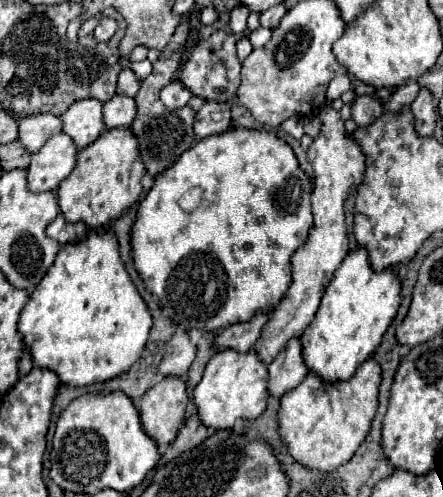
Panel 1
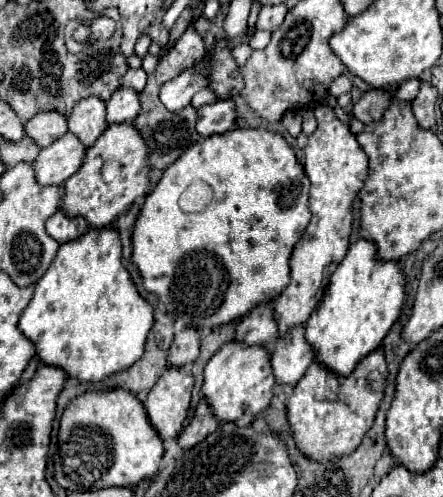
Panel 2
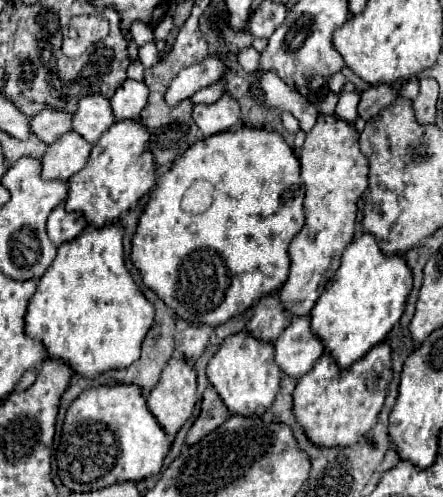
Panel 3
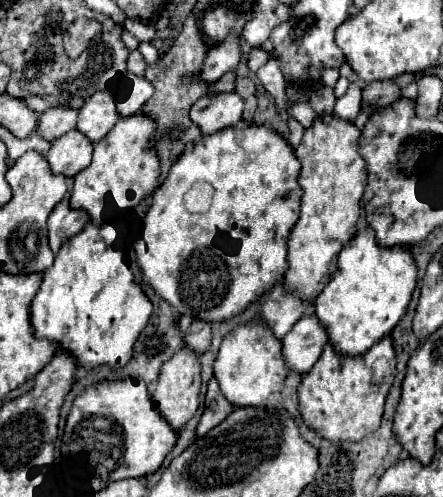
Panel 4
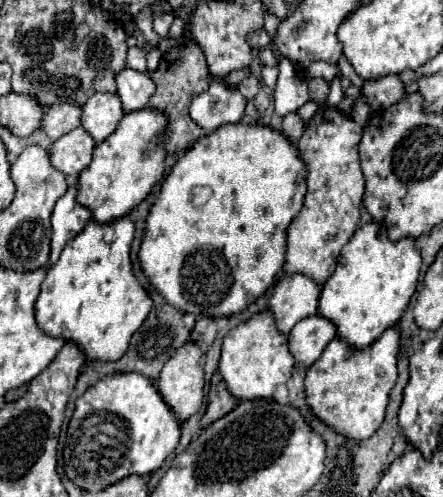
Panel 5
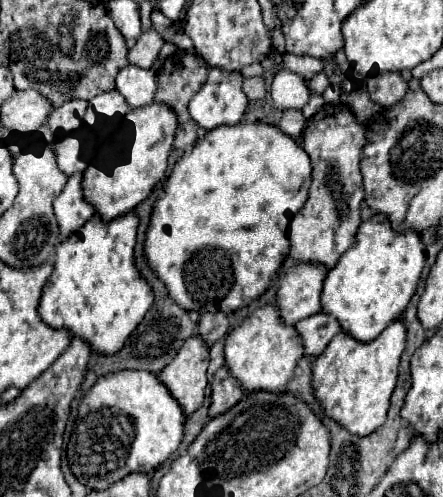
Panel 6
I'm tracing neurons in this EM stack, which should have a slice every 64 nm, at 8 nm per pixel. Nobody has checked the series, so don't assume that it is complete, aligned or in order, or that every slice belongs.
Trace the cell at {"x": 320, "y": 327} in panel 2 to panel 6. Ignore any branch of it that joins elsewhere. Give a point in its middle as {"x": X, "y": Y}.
{"x": 372, "y": 285}

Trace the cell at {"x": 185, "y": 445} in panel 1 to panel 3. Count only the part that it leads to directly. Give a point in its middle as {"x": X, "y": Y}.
{"x": 214, "y": 414}

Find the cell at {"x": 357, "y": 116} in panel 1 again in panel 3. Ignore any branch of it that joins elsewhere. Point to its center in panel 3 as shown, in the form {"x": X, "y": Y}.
{"x": 376, "y": 99}

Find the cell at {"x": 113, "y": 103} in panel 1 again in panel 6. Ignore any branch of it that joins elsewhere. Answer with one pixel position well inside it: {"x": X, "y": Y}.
{"x": 138, "y": 85}

